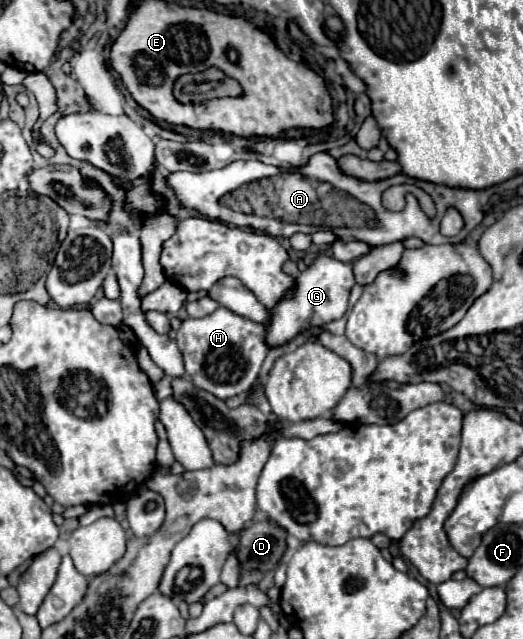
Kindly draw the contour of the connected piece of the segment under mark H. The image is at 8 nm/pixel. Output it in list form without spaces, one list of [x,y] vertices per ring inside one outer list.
[[[219,306],[215,312],[203,318],[183,320],[175,340],[183,352],[185,370],[193,384],[221,400],[227,400],[231,396],[245,394],[257,380],[261,364],[269,352],[269,346],[265,344],[265,332],[267,330],[263,324],[237,316]]]

